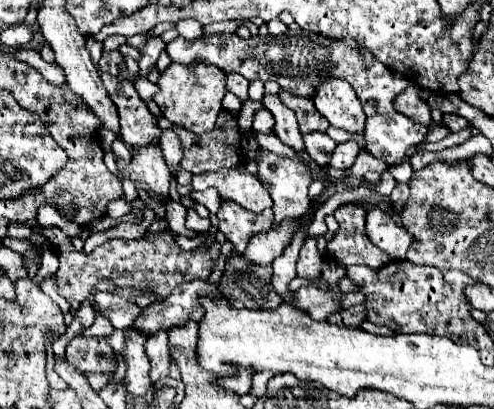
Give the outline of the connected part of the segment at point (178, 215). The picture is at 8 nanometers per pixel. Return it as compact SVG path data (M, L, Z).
M168 201L166 203L166 217L168 217L168 227L172 227L172 231L180 233L180 235L188 235L188 237L196 237L196 231L186 229L184 221L186 221L186 207L178 201Z

